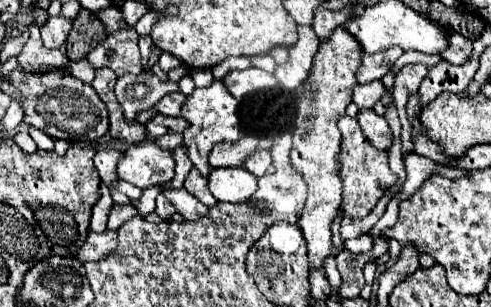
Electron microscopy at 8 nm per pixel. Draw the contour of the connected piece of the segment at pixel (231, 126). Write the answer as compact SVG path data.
M214 81L210 87L194 89L194 93L188 95L186 103L182 105L182 117L190 121L190 127L184 131L184 145L188 147L188 155L200 175L208 177L212 171L212 165L208 163L210 149L218 142L234 142L242 136L238 121L238 101L222 81Z

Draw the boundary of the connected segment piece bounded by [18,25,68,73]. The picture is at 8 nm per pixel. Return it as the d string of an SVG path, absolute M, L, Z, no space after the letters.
M30 25L30 39L24 45L22 53L18 55L18 65L26 67L28 73L38 73L46 69L66 67L68 57L60 49L46 49L42 45L38 25Z

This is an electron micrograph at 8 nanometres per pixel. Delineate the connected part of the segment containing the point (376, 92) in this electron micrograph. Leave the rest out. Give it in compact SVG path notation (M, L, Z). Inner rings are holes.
M372 81L372 83L364 83L364 85L356 85L352 101L358 105L360 111L372 109L386 93L388 93L388 89L384 87L382 81Z

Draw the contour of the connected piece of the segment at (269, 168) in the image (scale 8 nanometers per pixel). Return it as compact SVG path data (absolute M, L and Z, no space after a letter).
M256 151L246 163L244 167L254 173L256 177L262 177L264 173L272 173L274 171L274 165L272 165L272 157L270 157L270 151Z

